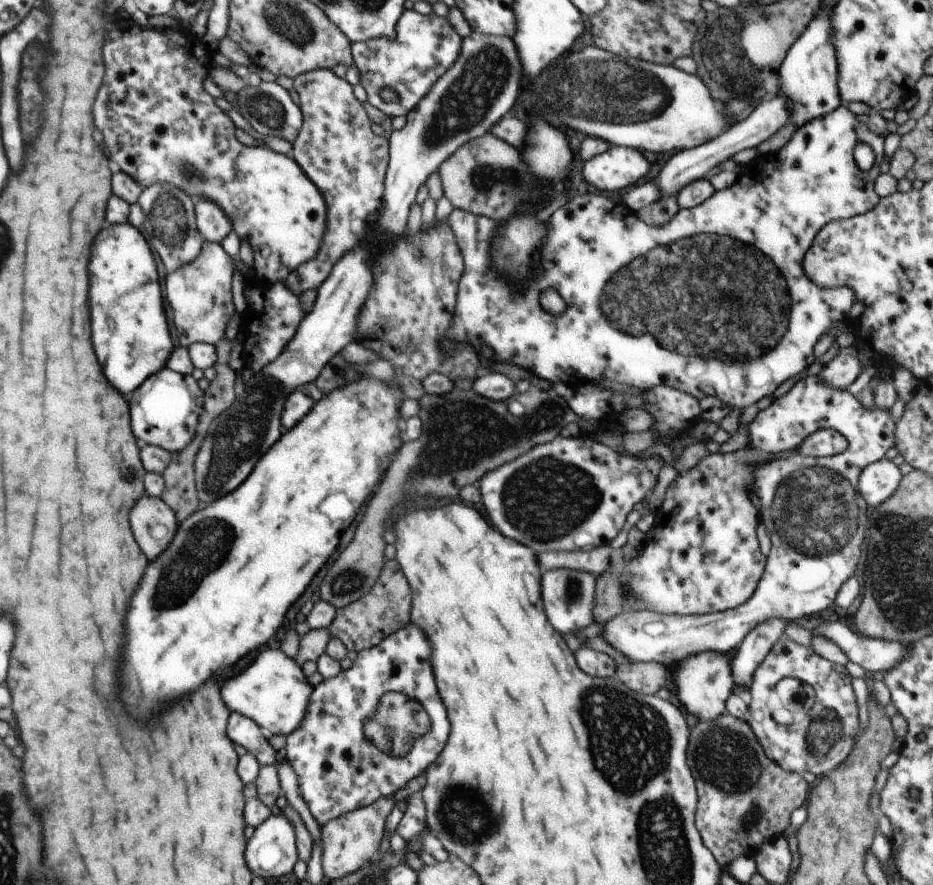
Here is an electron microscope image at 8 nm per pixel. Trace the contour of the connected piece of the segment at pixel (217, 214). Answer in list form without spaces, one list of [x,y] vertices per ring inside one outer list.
[[[198,201],[195,205],[197,229],[205,241],[221,244],[222,240],[232,230],[232,220],[217,204],[206,201]]]

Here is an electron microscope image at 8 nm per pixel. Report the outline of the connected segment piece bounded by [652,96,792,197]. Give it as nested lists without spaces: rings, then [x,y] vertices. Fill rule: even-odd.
[[[777,96],[772,102],[760,102],[756,106],[756,110],[746,117],[744,122],[738,122],[738,126],[730,126],[724,130],[724,134],[720,134],[718,138],[713,138],[700,146],[681,150],[673,154],[665,166],[662,167],[656,180],[652,181],[662,190],[664,197],[676,194],[677,190],[684,188],[687,184],[706,178],[708,172],[718,166],[721,162],[728,160],[740,152],[740,150],[748,150],[748,148],[756,148],[760,142],[768,140],[772,134],[776,134],[780,128],[788,125],[791,120],[791,101],[787,98]]]

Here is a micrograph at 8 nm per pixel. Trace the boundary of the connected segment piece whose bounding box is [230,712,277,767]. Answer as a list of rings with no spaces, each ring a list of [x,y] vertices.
[[[234,713],[234,718],[230,718],[230,738],[238,746],[244,746],[260,767],[276,764],[277,750],[269,743],[267,733],[253,719]]]

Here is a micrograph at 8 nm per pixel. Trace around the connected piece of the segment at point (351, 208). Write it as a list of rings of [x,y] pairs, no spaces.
[[[316,69],[293,78],[293,87],[298,92],[300,96],[300,108],[303,114],[303,125],[298,133],[297,139],[293,142],[293,149],[291,152],[291,157],[302,167],[304,174],[318,187],[318,190],[322,193],[324,197],[327,215],[326,215],[326,230],[324,231],[324,236],[322,239],[321,247],[318,249],[318,252],[308,261],[303,262],[298,268],[295,268],[284,280],[283,284],[286,285],[286,288],[289,288],[297,297],[300,296],[306,290],[310,288],[320,288],[322,283],[330,276],[334,265],[345,255],[347,252],[350,252],[352,249],[356,249],[356,246],[360,244],[372,244],[373,242],[373,230],[371,227],[377,221],[379,217],[379,211],[383,207],[383,194],[385,189],[385,174],[387,171],[387,166],[389,163],[389,140],[385,137],[378,136],[374,134],[370,125],[373,123],[362,103],[356,99],[354,96],[353,86],[341,77],[338,77],[330,69]]]

